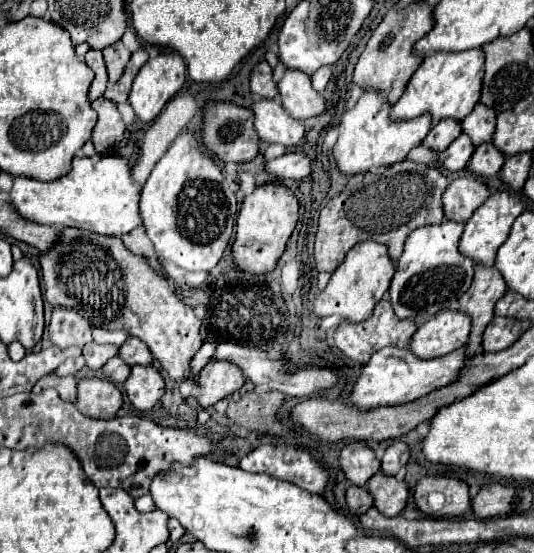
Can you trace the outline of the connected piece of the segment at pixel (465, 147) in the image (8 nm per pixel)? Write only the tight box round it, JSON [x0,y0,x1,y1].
[437,134,475,172]

